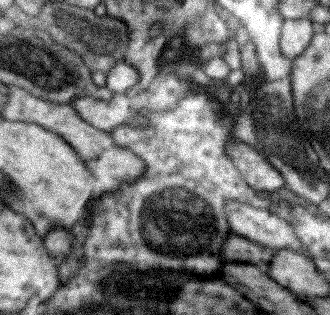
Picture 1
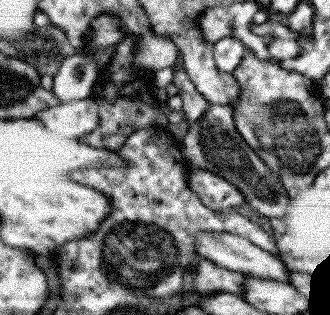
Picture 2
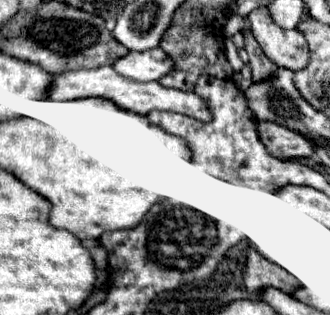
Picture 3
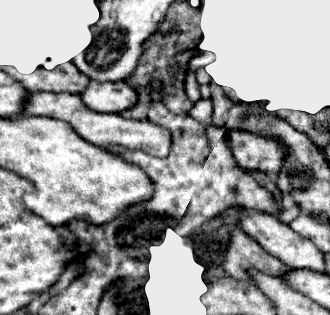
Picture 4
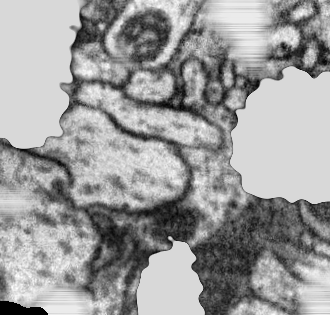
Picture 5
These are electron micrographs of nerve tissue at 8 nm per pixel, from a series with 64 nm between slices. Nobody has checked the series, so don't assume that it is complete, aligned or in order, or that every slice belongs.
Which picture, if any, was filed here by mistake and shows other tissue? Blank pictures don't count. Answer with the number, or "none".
none

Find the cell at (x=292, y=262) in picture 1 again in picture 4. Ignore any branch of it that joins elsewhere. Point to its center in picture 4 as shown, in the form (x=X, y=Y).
(x=320, y=287)

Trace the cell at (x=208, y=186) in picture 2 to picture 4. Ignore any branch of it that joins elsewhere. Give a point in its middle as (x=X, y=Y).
(x=254, y=152)

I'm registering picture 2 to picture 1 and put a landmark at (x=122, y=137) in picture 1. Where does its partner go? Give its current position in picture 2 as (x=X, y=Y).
(x=72, y=175)

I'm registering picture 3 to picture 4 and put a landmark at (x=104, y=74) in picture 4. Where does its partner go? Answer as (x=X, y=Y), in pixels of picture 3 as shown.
(x=146, y=45)

